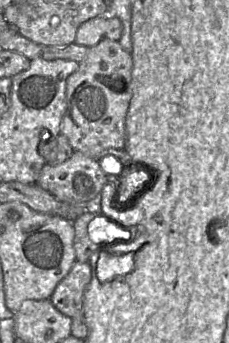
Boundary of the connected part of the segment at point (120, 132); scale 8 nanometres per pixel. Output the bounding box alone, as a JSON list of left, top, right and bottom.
[60,37,133,178]

